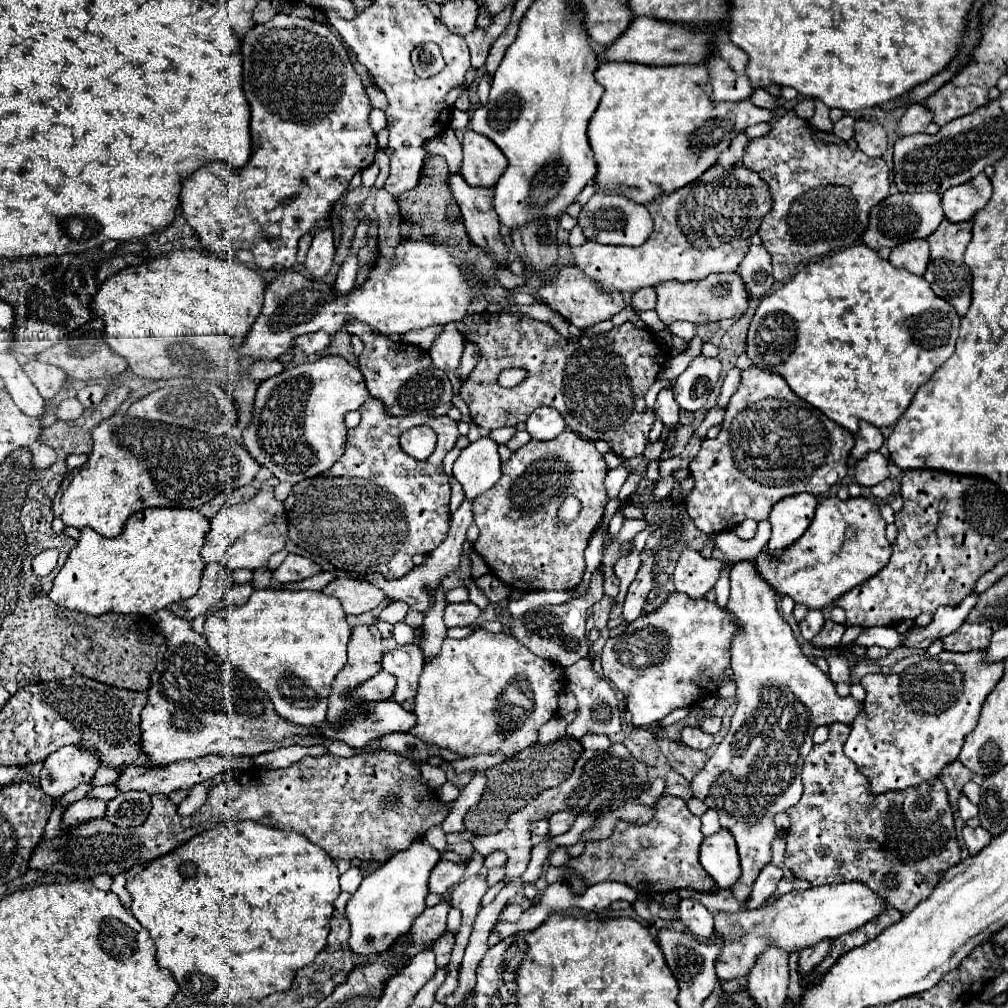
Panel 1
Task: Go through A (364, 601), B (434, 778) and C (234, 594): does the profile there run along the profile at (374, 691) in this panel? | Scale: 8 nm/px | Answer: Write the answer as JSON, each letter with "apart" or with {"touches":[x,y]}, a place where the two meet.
{"A":"apart","B":"apart","C":"apart"}

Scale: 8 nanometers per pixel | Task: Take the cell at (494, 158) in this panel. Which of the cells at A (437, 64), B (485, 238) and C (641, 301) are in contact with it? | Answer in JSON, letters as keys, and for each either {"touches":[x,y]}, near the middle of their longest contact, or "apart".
{"A":"apart","B":{"touches":[472,184]},"C":"apart"}

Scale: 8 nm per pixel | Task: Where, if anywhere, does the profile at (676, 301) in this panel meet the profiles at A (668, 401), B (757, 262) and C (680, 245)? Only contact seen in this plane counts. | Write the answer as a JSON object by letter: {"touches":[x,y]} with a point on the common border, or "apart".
{"A":"apart","B":{"touches":[744,284]},"C":{"touches":[695,279]}}

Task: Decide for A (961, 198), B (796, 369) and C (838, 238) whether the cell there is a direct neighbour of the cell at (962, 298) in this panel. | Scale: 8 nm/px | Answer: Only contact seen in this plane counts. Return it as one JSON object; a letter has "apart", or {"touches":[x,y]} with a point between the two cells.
{"A":{"touches":[957,222]},"B":{"touches":[941,297]},"C":"apart"}

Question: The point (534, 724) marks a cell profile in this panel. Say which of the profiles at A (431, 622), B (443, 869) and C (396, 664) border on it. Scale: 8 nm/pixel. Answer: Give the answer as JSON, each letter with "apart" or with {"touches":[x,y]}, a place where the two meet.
{"A":{"touches":[439,649]},"B":"apart","C":{"touches":[418,678]}}

